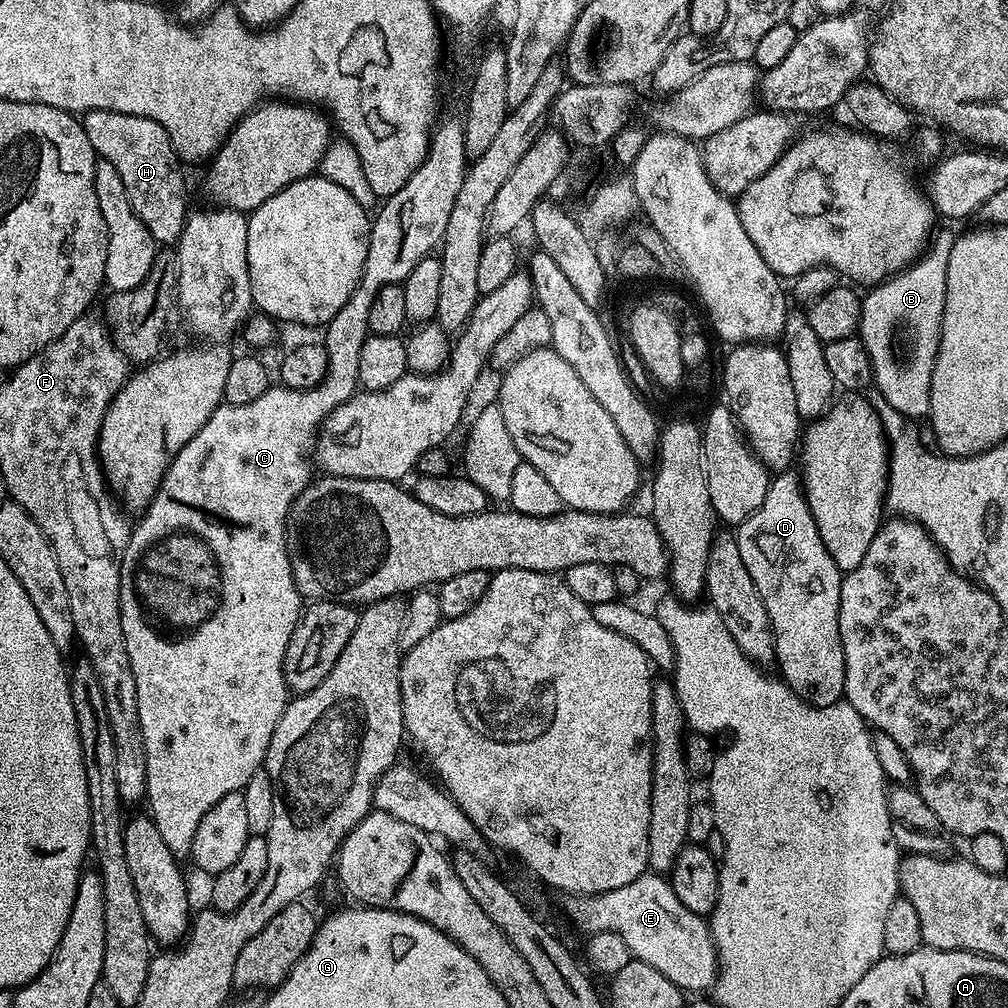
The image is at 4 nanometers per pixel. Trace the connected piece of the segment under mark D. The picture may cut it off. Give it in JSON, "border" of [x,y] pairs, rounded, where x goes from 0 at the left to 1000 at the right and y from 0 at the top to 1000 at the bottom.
{"border":[[[793,467],[771,468],[765,473],[760,494],[748,510],[744,510],[729,525],[732,546],[764,613],[764,621],[770,638],[769,658],[774,659],[773,670],[782,684],[794,694],[807,698],[810,702],[818,702],[832,698],[837,694],[839,677],[839,657],[835,645],[835,633],[831,625],[831,597],[833,596],[833,563],[823,554],[823,546],[812,530],[808,510],[804,510],[802,495],[798,492],[796,472]]]}

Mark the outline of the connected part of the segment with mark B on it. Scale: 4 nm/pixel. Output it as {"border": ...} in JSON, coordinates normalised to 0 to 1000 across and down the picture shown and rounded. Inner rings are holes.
{"border":[[[931,230],[924,235],[919,249],[912,257],[902,262],[896,270],[882,274],[876,282],[868,283],[862,289],[865,291],[861,295],[858,293],[853,300],[851,332],[859,345],[863,345],[863,347],[859,347],[859,351],[867,353],[867,355],[863,355],[863,359],[865,360],[868,388],[873,388],[872,392],[880,398],[888,398],[893,400],[895,404],[905,404],[906,414],[909,415],[913,415],[913,407],[921,407],[923,403],[923,379],[927,371],[927,359],[933,342],[933,324],[938,300],[938,268],[942,260],[942,248],[946,237],[945,231]],[[893,319],[895,319],[895,357],[885,357],[883,347],[879,347],[879,345],[883,341],[885,325],[891,323]]]}

